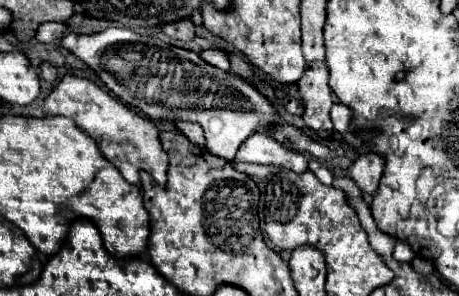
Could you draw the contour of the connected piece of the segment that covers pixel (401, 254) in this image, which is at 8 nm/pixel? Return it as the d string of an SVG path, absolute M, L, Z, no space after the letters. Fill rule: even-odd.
M396 242L396 250L394 250L394 260L398 262L412 262L414 258L414 252L408 244L402 244L402 242Z

